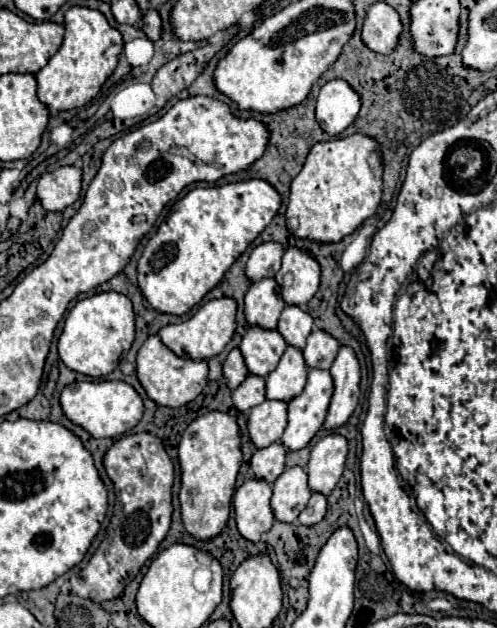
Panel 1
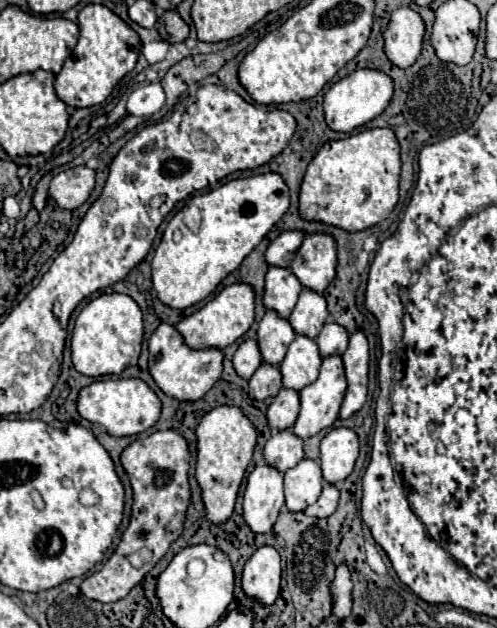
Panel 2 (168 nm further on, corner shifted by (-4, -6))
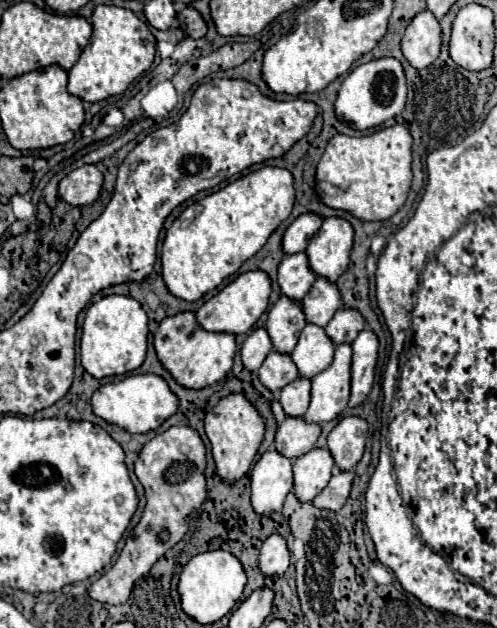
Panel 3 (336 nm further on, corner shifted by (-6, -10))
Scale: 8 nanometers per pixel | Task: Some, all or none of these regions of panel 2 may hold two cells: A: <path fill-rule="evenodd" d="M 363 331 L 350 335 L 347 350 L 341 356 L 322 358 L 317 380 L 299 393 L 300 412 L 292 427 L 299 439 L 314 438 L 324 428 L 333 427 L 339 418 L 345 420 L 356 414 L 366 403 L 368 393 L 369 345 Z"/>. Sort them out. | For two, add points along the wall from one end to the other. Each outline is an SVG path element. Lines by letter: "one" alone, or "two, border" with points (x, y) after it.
A: two, border (340, 356), (346, 387), (339, 406), (338, 417)

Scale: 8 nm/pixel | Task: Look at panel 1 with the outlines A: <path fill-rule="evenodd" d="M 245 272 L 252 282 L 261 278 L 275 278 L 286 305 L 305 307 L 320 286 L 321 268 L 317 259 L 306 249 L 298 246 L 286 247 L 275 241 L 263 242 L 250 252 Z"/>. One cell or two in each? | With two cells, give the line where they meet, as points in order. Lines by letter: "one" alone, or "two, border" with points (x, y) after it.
A: two, border (286, 247), (281, 257), (280, 267), (274, 277)

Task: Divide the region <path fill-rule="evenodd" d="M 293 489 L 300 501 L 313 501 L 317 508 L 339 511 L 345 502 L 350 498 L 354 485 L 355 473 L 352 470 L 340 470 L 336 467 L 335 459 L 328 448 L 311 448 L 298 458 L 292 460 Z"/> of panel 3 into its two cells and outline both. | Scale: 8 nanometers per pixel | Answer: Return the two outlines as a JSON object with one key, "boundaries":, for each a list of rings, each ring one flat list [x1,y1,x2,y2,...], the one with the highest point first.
{"boundaries":[[[311,448,292,460,293,489,300,501,311,502,327,486,336,467,328,448]],[[334,467,329,483,321,493,312,500,317,508,339,511,345,502,350,498,350,493,354,485,355,473,352,470,340,470]]]}

